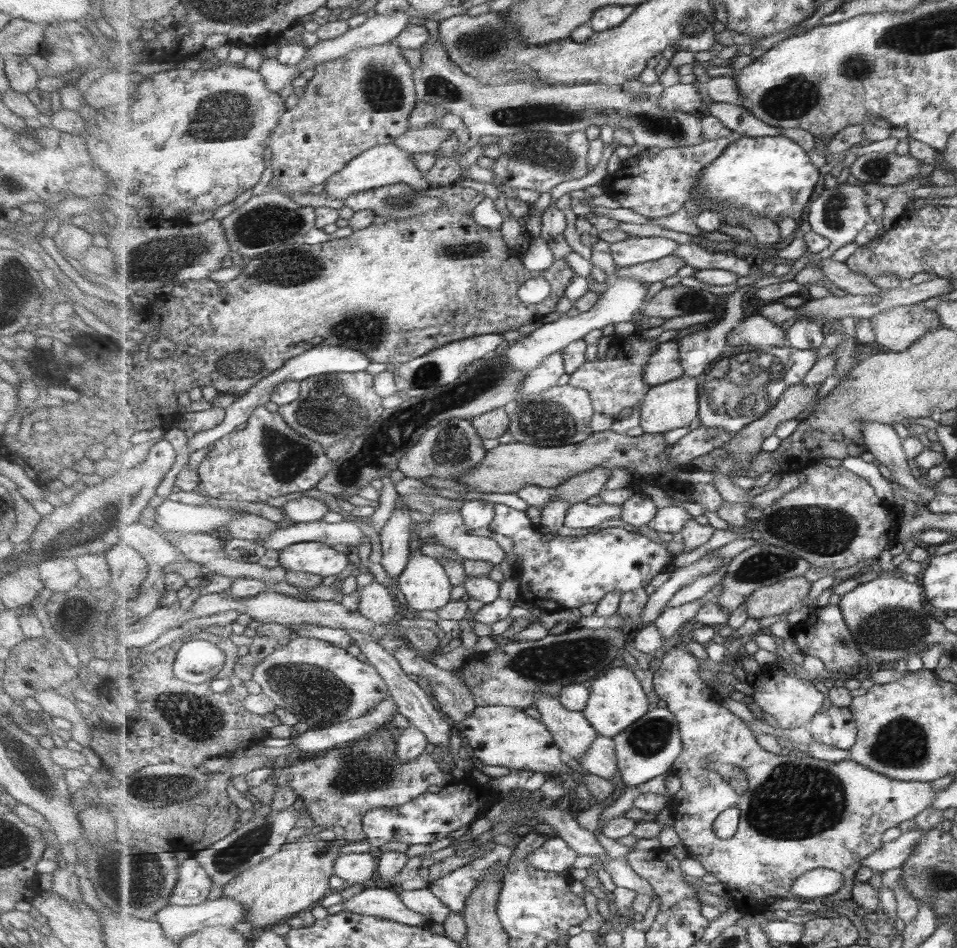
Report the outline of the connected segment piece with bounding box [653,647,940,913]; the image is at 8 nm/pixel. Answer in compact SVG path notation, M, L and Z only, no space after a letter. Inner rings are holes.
M683 648L670 649L662 656L653 677L654 691L676 715L683 742L683 750L677 757L675 766L679 770L672 770L682 782L681 789L675 794L669 807L680 843L687 846L691 858L698 860L708 874L720 880L734 905L743 913L767 909L767 898L814 901L796 896L792 888L800 876L816 868L836 870L845 877L841 890L819 898L821 902L851 900L855 872L861 868L863 859L883 849L886 844L883 842L885 830L895 828L905 820L915 819L924 810L932 808L940 790L932 782L907 782L889 778L851 759L829 762L809 753L778 755L765 750L765 747L759 746L751 728L731 710L721 706L723 699L719 692L701 680L697 673L701 670L699 661L697 656ZM709 761L731 763L745 770L748 781L746 791L742 795L737 794L729 782L705 767ZM728 808L740 808L742 811L735 836L731 840L723 840L717 836L714 824L717 817Z

